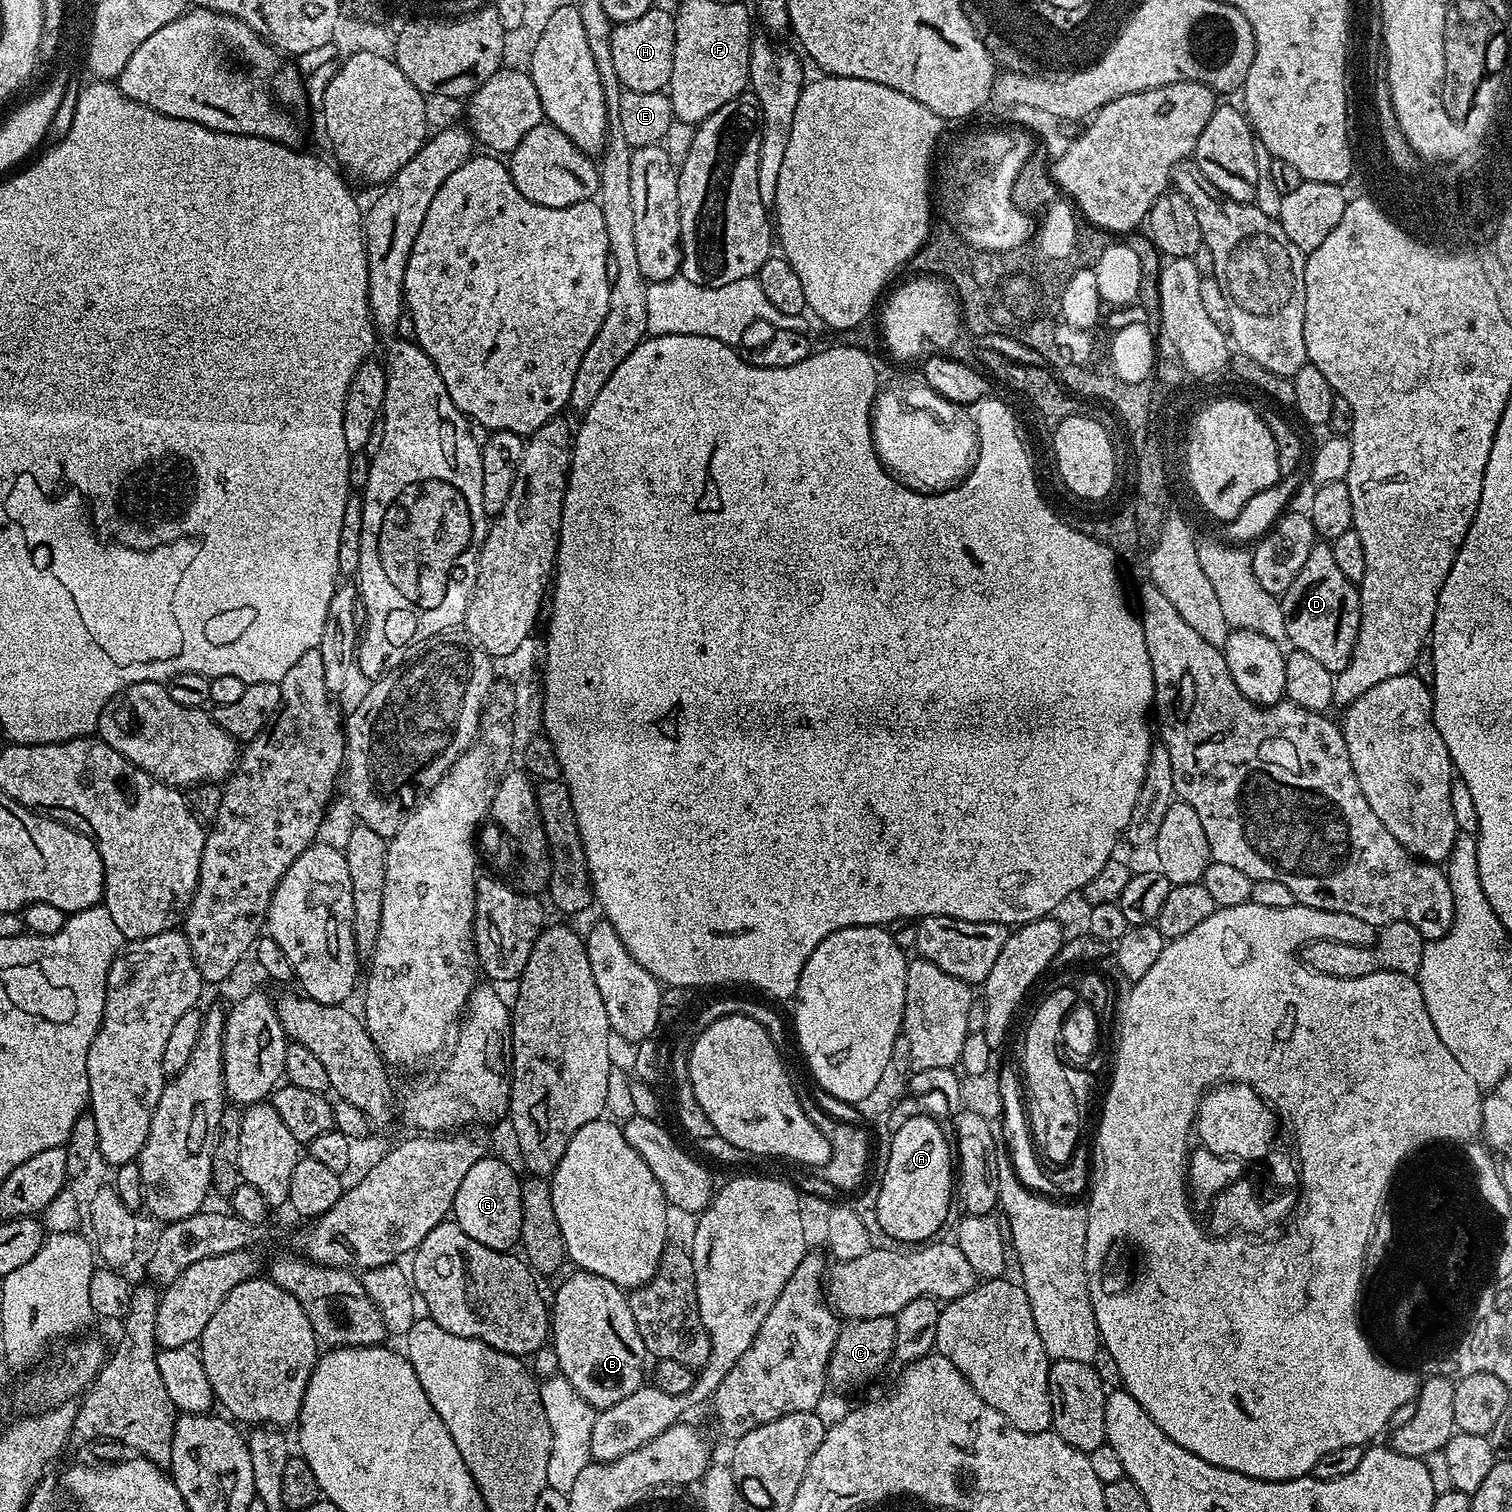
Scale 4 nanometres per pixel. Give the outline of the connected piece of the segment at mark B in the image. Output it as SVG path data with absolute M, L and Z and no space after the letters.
M572 1270L572 1273L561 1282L556 1288L556 1297L550 1300L550 1344L557 1352L559 1375L569 1380L570 1385L581 1394L593 1408L599 1410L601 1408L609 1408L614 1406L614 1402L622 1402L622 1398L634 1394L634 1390L638 1390L646 1380L646 1364L644 1368L644 1360L649 1359L646 1346L642 1342L642 1334L638 1334L638 1325L634 1322L634 1314L630 1314L630 1302L628 1301L628 1292L619 1288L614 1282L610 1282L610 1278L602 1278L598 1274L590 1274L589 1272L581 1272Z

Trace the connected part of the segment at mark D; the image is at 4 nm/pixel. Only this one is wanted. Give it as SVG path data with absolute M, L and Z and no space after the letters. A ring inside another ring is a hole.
M1317 542L1310 550L1310 555L1306 558L1305 565L1302 566L1302 570L1298 570L1298 578L1294 578L1294 582L1290 582L1290 586L1285 590L1282 597L1282 603L1284 605L1284 621L1286 622L1286 630L1288 631L1286 637L1287 643L1292 643L1291 647L1295 649L1295 651L1310 654L1310 658L1322 662L1322 666L1326 666L1326 670L1330 673L1335 674L1342 670L1346 670L1346 666L1352 661L1354 646L1356 645L1356 639L1358 638L1358 626L1360 625L1360 593L1357 585L1351 584L1342 574L1342 569L1337 565L1334 554L1332 553L1331 543Z

